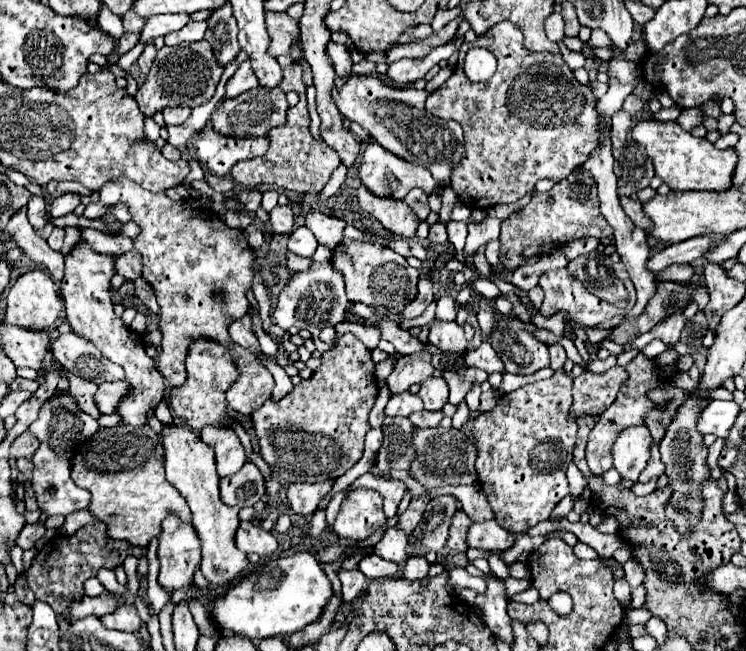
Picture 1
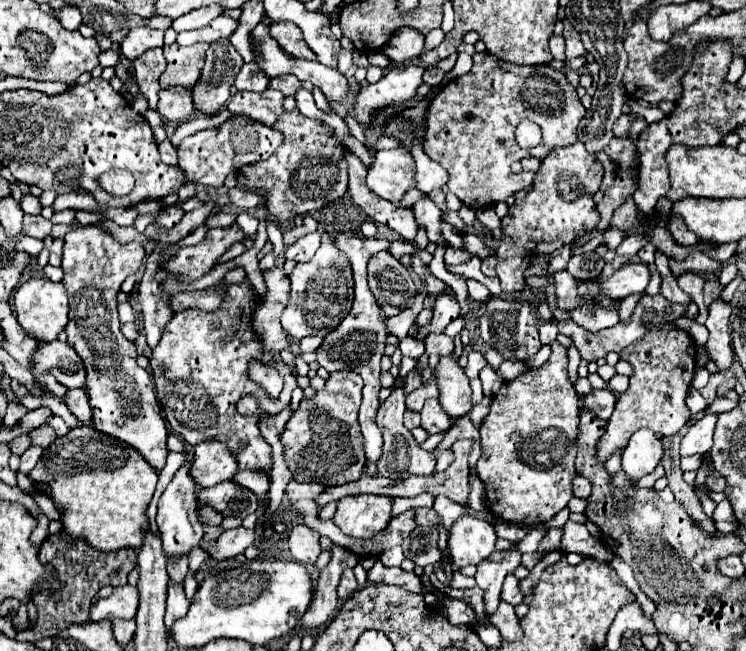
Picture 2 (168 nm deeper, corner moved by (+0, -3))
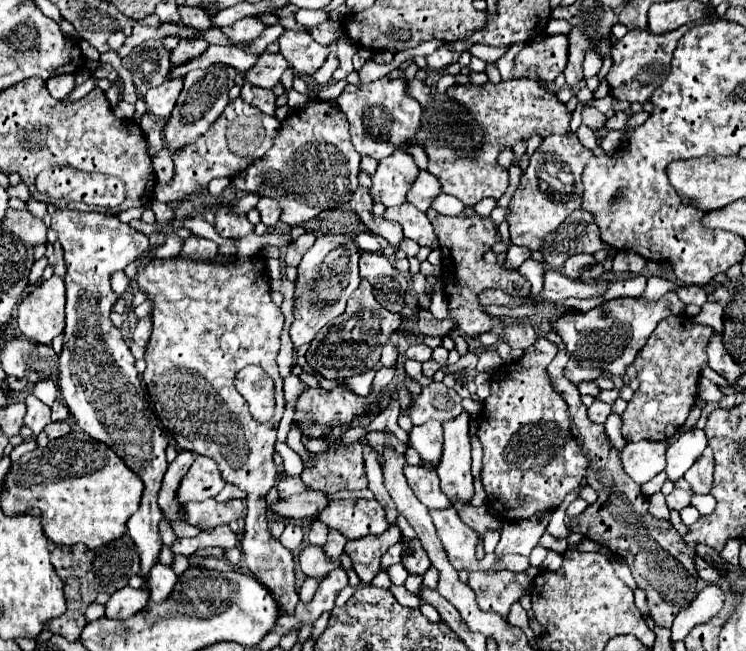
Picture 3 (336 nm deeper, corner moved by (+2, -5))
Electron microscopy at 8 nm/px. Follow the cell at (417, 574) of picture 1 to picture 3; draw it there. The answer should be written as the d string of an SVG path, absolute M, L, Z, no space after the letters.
M390 565L388 569L386 569L386 573L388 573L388 577L390 577L390 581L394 583L394 585L404 585L404 581L406 581L406 577L408 577L408 571L404 569L404 565Z

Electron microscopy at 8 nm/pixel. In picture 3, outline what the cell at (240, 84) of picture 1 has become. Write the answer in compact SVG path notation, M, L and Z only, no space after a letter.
M262 53L256 65L244 75L246 81L260 87L274 87L280 81L280 75L288 67L288 61L280 53Z

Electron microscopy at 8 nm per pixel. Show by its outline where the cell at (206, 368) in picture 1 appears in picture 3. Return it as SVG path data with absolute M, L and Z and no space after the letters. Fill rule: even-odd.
M256 253L248 259L228 259L228 261L188 259L182 255L172 259L154 257L136 275L136 285L152 301L152 335L144 353L148 367L142 373L142 381L154 403L154 411L162 427L170 433L170 437L176 441L180 449L194 451L198 455L214 459L218 463L222 479L246 491L246 519L240 537L244 563L248 571L272 593L280 613L292 615L298 605L298 593L294 587L296 561L294 555L288 549L284 549L280 541L270 537L268 505L264 499L268 489L276 485L276 465L272 461L272 455L276 445L276 429L284 413L282 377L278 373L276 363L284 315L270 297L270 277L266 259L262 253ZM246 365L260 365L274 381L276 413L266 423L254 421L254 417L248 411L246 399L234 387L236 373Z

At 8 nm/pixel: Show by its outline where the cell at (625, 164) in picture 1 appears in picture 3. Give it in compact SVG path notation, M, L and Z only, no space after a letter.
M574 211L572 215L566 217L566 221L552 233L548 233L548 237L544 237L542 241L542 255L544 255L544 263L548 263L548 269L556 269L560 271L560 265L564 265L564 261L570 255L578 255L578 253L596 253L600 249L606 249L602 239L600 239L600 231L596 229L596 223L592 221L592 213L588 211Z

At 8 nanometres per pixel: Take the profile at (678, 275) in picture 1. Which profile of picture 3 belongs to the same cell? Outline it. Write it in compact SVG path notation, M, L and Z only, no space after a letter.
M680 285L678 297L684 305L688 305L688 303L704 305L706 303L706 291L700 285Z

